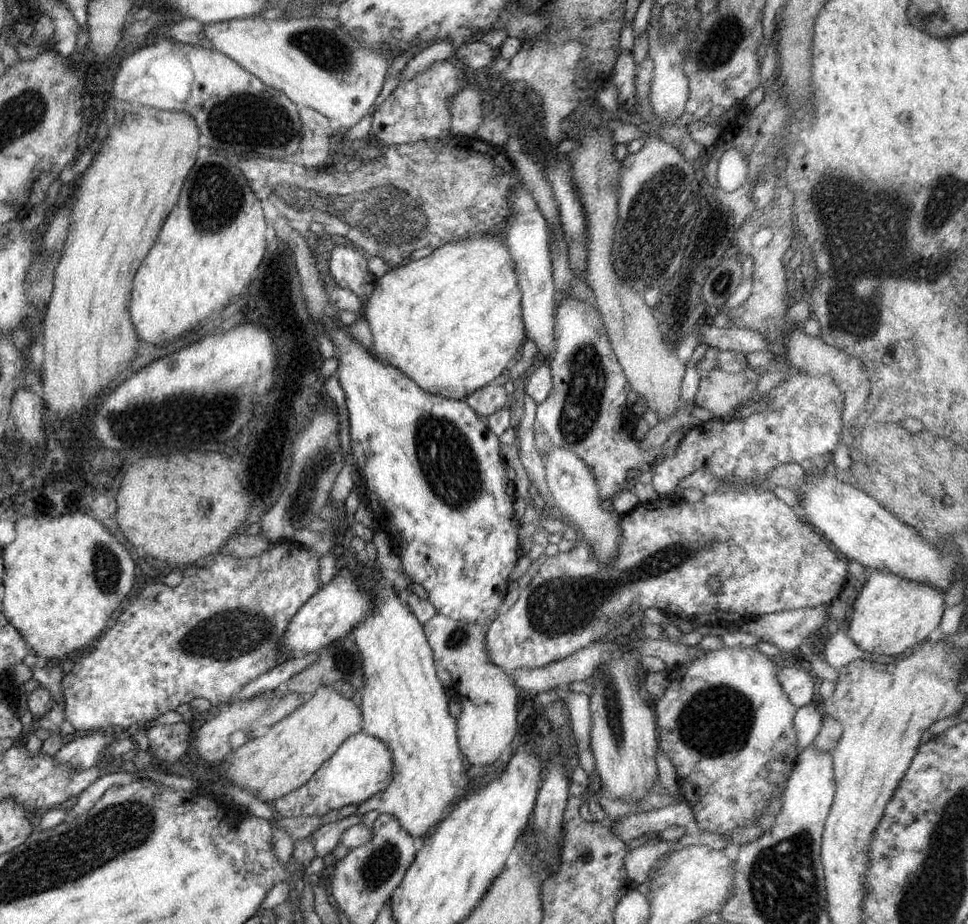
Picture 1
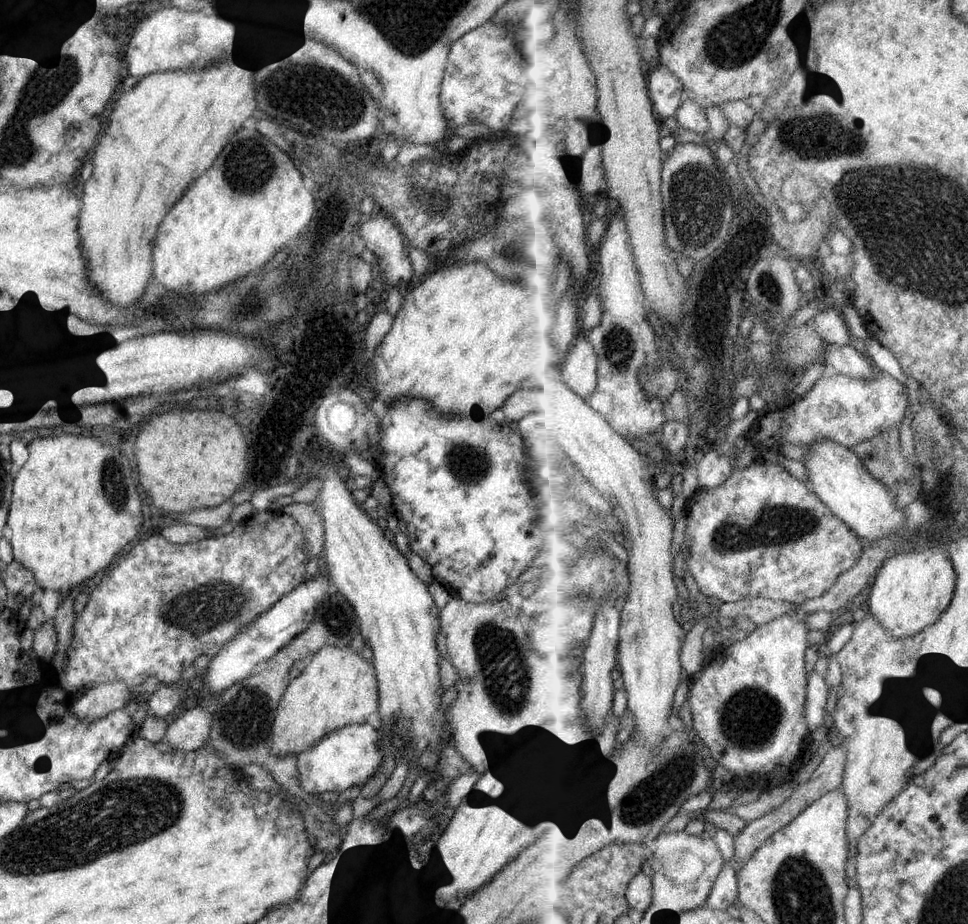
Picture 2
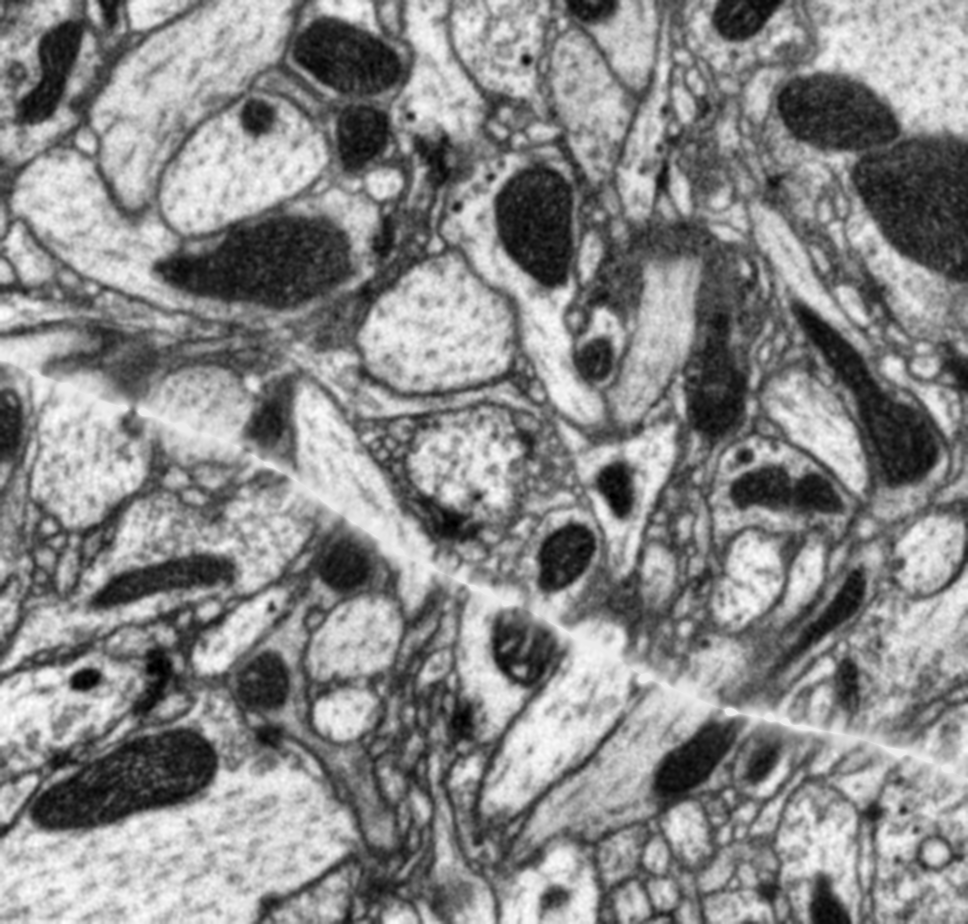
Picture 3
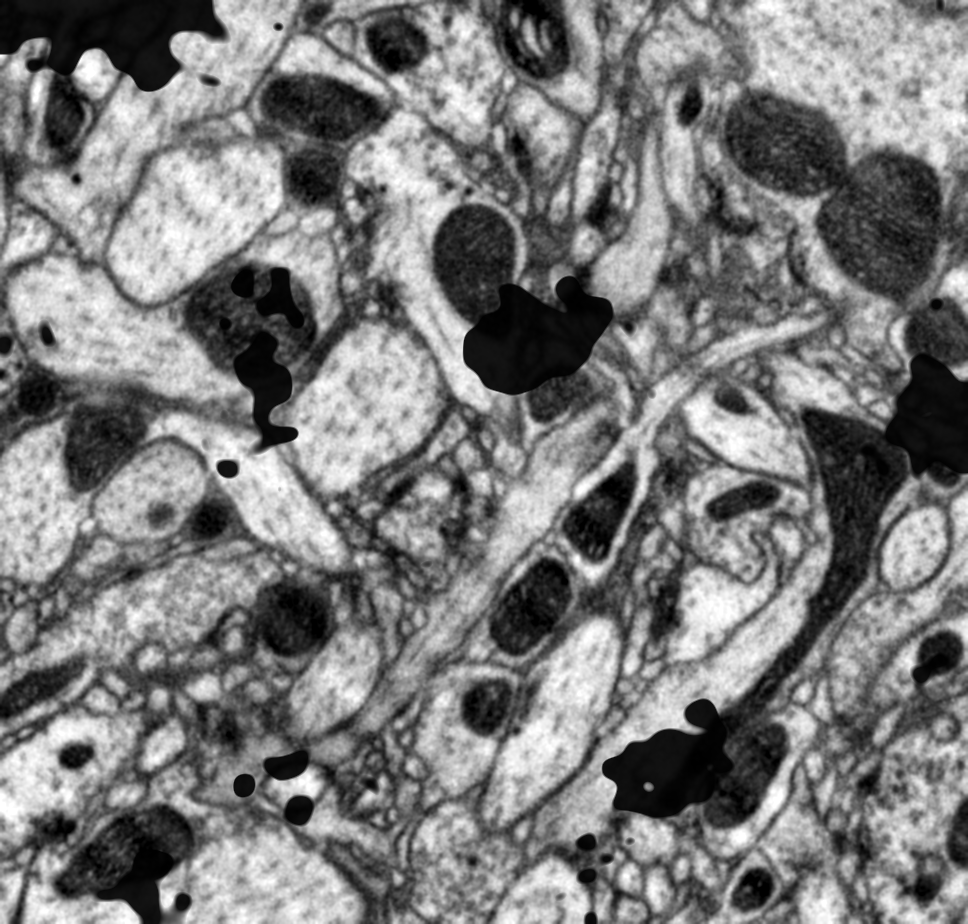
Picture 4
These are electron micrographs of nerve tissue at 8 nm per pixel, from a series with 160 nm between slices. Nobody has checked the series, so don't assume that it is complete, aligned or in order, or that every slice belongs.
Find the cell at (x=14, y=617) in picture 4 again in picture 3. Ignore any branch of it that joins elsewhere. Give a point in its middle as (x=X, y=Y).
(x=71, y=562)

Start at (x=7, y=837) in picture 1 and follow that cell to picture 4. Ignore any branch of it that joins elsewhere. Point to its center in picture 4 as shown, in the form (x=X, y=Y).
(x=5, y=888)

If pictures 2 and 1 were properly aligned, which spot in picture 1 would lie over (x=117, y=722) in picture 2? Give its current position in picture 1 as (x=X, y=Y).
(x=113, y=746)

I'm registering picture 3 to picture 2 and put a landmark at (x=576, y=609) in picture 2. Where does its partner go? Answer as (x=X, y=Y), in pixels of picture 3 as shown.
(x=587, y=586)

